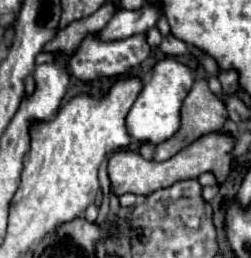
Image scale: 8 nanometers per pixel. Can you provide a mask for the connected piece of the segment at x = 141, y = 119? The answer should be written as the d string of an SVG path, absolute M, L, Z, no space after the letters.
M165 58L165 60L157 62L153 68L151 80L143 86L141 94L137 96L137 100L133 102L133 106L127 114L129 134L139 142L149 140L153 144L159 144L159 142L171 138L171 134L175 134L175 130L179 130L179 126L181 126L183 98L187 98L187 90L191 90L193 82L195 80L193 80L191 70L185 64L177 62L175 58Z

